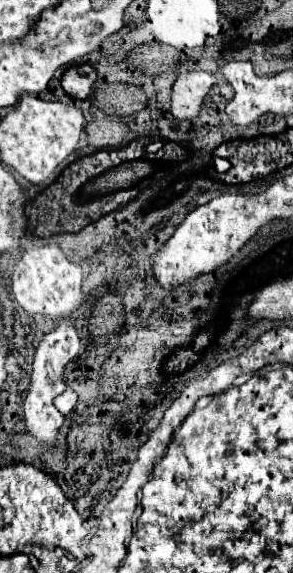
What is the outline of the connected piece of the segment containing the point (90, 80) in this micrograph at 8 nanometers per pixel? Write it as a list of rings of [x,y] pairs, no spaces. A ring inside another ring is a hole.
[[[75,66],[67,68],[67,72],[63,74],[63,80],[61,80],[61,86],[67,94],[71,94],[73,98],[81,98],[81,100],[87,100],[91,96],[91,90],[93,90],[93,84],[97,80],[97,72],[95,70],[87,70],[87,78],[79,76],[79,72],[75,70]]]

